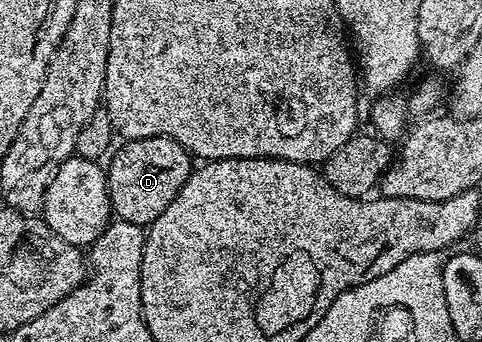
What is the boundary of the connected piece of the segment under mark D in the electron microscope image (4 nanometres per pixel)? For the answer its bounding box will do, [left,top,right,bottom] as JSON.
[105,137,193,227]

